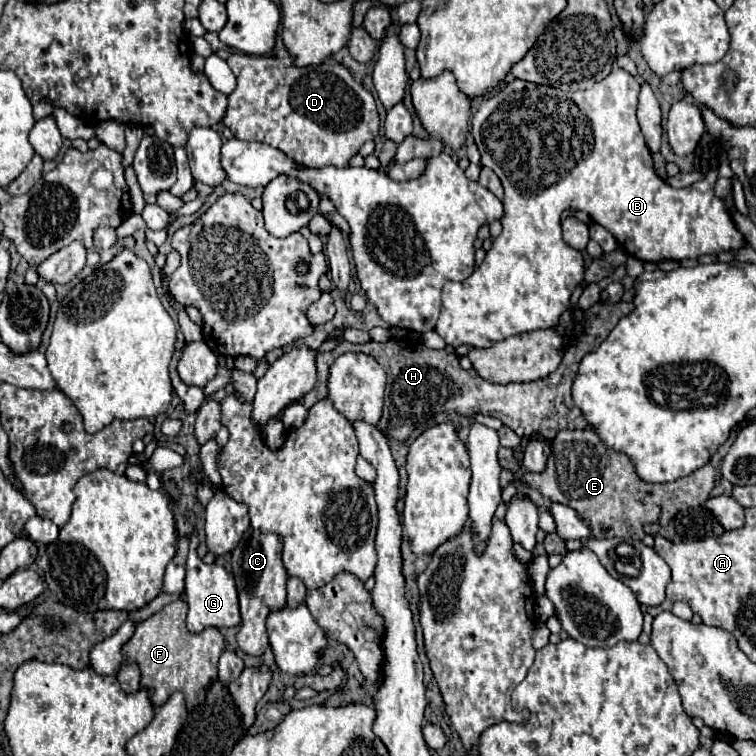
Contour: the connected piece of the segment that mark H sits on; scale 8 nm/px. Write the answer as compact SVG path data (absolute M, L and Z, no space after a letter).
M597 301L593 307L587 309L587 335L565 353L563 363L555 373L545 379L531 381L531 383L509 383L497 385L481 379L473 369L465 371L459 367L459 359L445 349L429 349L421 341L411 339L389 339L385 343L369 341L367 345L353 345L343 341L335 351L319 353L317 355L317 385L303 397L305 407L313 407L317 401L325 399L327 391L327 377L329 367L333 361L343 355L345 351L361 351L377 359L377 363L387 371L387 389L391 391L391 409L383 409L383 417L379 421L379 429L385 435L403 441L411 435L413 427L419 421L427 421L439 411L455 411L461 415L475 415L477 411L501 419L507 427L511 427L521 439L529 439L535 433L545 435L547 439L555 439L555 435L563 429L587 429L589 423L585 417L579 421L579 407L573 403L571 387L577 375L577 367L587 353L593 353L609 335L609 331L619 323L621 317L633 311L633 303L601 303Z

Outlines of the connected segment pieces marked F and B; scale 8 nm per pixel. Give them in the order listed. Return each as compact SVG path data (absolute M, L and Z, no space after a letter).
M177 599L165 605L161 611L141 621L133 637L123 645L127 661L135 661L141 669L141 685L151 687L151 701L155 707L163 705L173 691L181 691L187 701L187 709L197 707L211 683L217 679L217 659L225 649L225 639L217 627L207 627L201 633L189 633L185 625L189 605Z
M613 67L613 71L599 83L595 83L591 89L585 91L575 91L575 93L565 93L559 89L547 89L547 85L537 85L537 83L529 83L529 81L509 81L505 83L499 91L491 93L489 97L483 97L479 103L477 113L473 115L471 121L471 135L479 147L481 153L481 167L489 167L503 183L505 189L505 199L503 199L503 233L493 241L493 247L487 251L485 261L479 265L477 271L473 271L471 277L467 277L461 283L453 283L449 281L443 287L443 305L441 305L441 315L437 321L435 331L445 339L447 345L473 345L473 347L489 347L493 341L501 341L507 339L511 335L519 335L525 331L535 331L535 329L547 329L559 323L561 315L571 307L571 293L575 291L575 287L583 281L585 275L585 263L581 251L569 249L569 245L563 243L561 239L561 213L565 209L581 209L585 213L589 213L589 217L603 225L607 231L611 231L615 235L615 239L619 239L619 243L629 251L629 255L641 259L641 261L653 261L659 263L663 259L673 259L673 261L681 261L681 259L697 259L699 255L705 253L721 253L721 251L729 251L729 249L737 249L743 245L743 235L739 233L739 229L733 223L733 217L727 213L723 199L717 199L714 195L714 186L717 181L717 173L713 170L709 171L701 181L677 189L667 185L663 179L657 177L655 169L653 169L653 159L651 159L651 151L641 135L637 117L635 117L635 109L637 109L637 95L639 95L639 83L635 81L633 75L629 75L627 71Z

